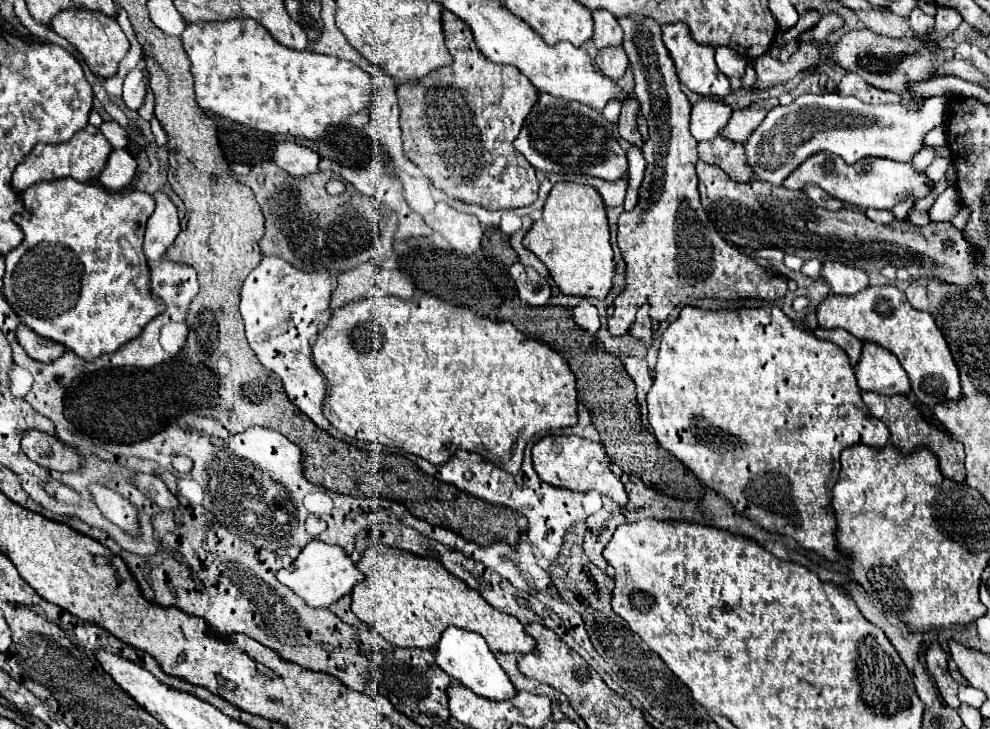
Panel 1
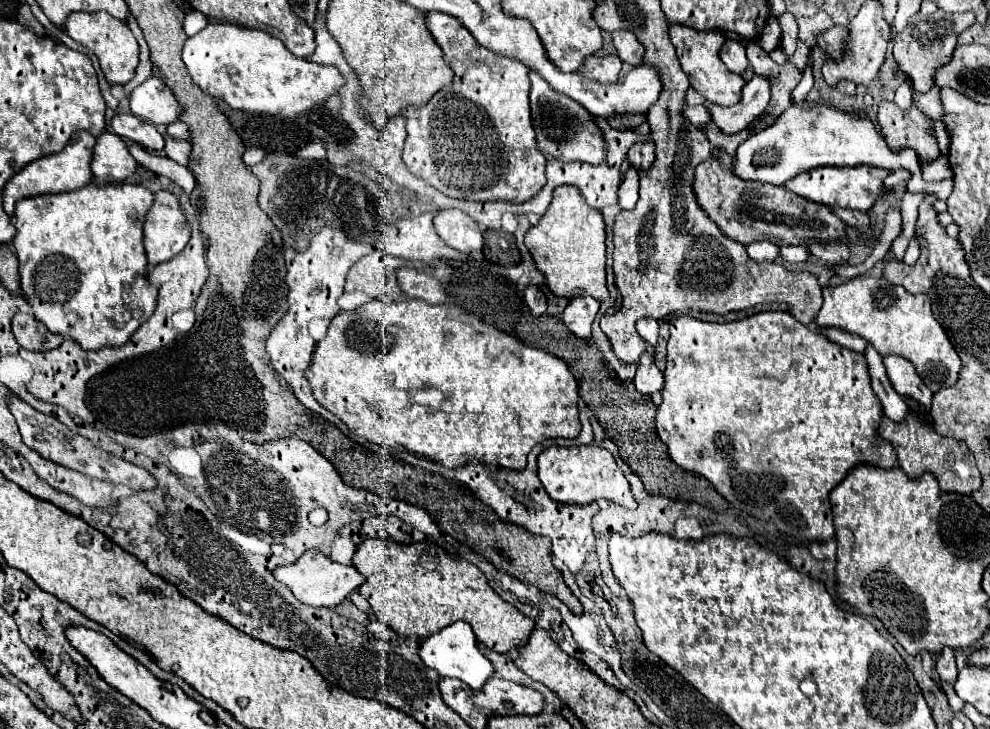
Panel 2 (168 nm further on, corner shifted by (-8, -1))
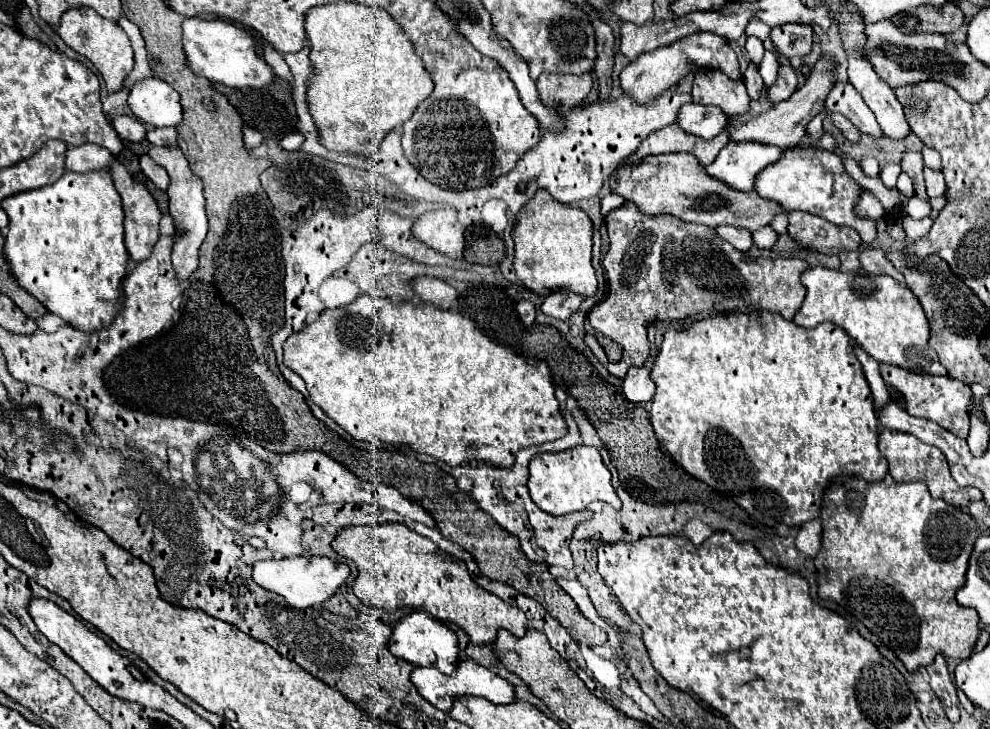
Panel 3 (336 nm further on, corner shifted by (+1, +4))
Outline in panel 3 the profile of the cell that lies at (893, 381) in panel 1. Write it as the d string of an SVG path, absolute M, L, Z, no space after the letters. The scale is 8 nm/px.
M881 364L879 368L881 368L883 380L903 394L905 410L909 414L919 416L919 418L927 418L931 422L937 422L945 430L951 430L953 434L957 434L961 438L967 438L967 434L969 434L969 412L967 412L967 406L969 406L971 396L973 396L969 386L965 386L963 382L945 378L945 376L915 374L915 372L909 372L905 368L899 368L899 366L893 366L893 364Z

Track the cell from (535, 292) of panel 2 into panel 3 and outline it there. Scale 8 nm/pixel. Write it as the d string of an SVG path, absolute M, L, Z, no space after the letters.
M521 300L521 302L517 304L517 312L519 312L523 324L531 326L531 324L535 322L535 306L533 306L533 302L529 302L529 300Z

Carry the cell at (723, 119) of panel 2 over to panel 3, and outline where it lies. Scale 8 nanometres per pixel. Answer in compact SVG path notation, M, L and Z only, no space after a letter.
M689 102L681 106L677 122L683 130L699 136L699 138L715 138L729 124L729 116L719 106L705 106L697 102Z

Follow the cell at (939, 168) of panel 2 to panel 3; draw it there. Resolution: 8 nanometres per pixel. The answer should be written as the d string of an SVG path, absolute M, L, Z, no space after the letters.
M925 168L925 186L927 186L929 198L933 198L933 196L945 196L945 180L943 180L941 170Z

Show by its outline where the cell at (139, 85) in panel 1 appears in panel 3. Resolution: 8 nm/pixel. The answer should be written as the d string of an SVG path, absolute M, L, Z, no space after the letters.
M153 76L139 80L131 88L127 104L137 120L161 128L161 126L177 126L177 122L181 122L179 100L181 98L177 90L173 90L165 80Z

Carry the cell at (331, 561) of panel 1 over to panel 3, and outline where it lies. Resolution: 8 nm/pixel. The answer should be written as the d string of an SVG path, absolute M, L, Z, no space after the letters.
M323 556L263 560L253 566L253 580L265 590L281 594L287 600L287 604L295 608L309 608L309 606L323 604L327 598L331 598L337 592L337 588L347 580L347 576L349 576L347 564L339 564Z

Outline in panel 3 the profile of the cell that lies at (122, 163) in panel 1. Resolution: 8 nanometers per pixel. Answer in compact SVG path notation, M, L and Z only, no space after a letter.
M83 144L83 146L67 150L65 166L71 172L87 174L87 172L97 172L97 170L109 170L113 160L115 156L109 154L107 148L97 146L97 144Z

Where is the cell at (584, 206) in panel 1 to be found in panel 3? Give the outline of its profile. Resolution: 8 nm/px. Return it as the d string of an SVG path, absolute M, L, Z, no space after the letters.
M537 190L531 202L523 206L513 228L517 278L539 296L547 296L559 288L593 296L597 292L597 278L591 264L591 236L593 222L581 208L561 204L547 190Z

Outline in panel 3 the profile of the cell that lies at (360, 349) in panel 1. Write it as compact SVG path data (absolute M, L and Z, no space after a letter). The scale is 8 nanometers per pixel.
M361 294L349 306L335 309L325 307L317 322L307 324L301 332L287 338L283 350L285 350L285 366L289 366L293 372L297 372L305 380L307 390L311 394L311 400L331 420L335 420L345 432L349 432L355 440L366 441L372 445L376 445L378 441L389 442L389 444L405 444L409 448L413 448L417 452L423 452L423 454L429 454L429 456L433 456L433 458L437 458L437 460L441 460L449 466L459 466L463 462L479 458L479 460L491 462L493 466L511 468L515 464L515 454L521 448L551 442L551 440L563 438L567 434L567 422L565 422L565 418L559 410L559 402L555 398L555 382L553 382L551 370L549 370L545 360L541 362L541 360L535 360L535 358L527 358L522 353L491 340L489 336L485 336L471 322L471 318L467 318L459 312L437 308L433 304L427 304L427 302L421 302L421 304L415 304L413 300L391 302L391 300L385 300L385 298L373 298L369 294Z

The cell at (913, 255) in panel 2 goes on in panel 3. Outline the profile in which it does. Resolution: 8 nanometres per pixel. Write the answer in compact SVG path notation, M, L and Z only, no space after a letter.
M915 195L909 198L907 212L909 212L909 216L911 216L911 218L925 218L930 215L931 211L932 208L929 208L929 204L927 204L927 202L923 202L923 200L915 198Z

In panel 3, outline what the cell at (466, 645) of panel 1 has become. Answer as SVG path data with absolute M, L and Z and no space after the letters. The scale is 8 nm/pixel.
M413 612L413 614L401 618L401 622L393 628L393 634L389 640L389 650L393 650L393 654L397 658L403 658L415 666L437 668L443 674L455 674L459 668L459 662L461 662L457 634L453 630L449 630L447 624L443 624L441 620L433 618L427 612Z

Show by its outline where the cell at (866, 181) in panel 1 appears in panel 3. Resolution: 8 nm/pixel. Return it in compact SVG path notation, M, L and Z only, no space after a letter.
M795 146L781 158L781 162L775 162L773 166L767 166L757 176L755 182L755 192L761 194L763 198L777 200L787 212L791 210L803 210L815 216L821 216L829 220L831 224L839 226L851 226L857 230L861 240L865 244L871 244L875 238L875 221L871 219L862 219L857 216L855 206L861 196L859 184L845 172L843 158L837 156L835 152L821 152L813 148L801 148Z

